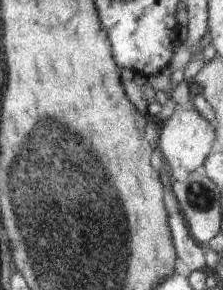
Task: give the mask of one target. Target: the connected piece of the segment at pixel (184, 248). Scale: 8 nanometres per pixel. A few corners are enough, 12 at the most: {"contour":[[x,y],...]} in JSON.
{"contour":[[163,187],[168,227],[177,258],[192,272],[206,253],[190,235],[171,187]]}

